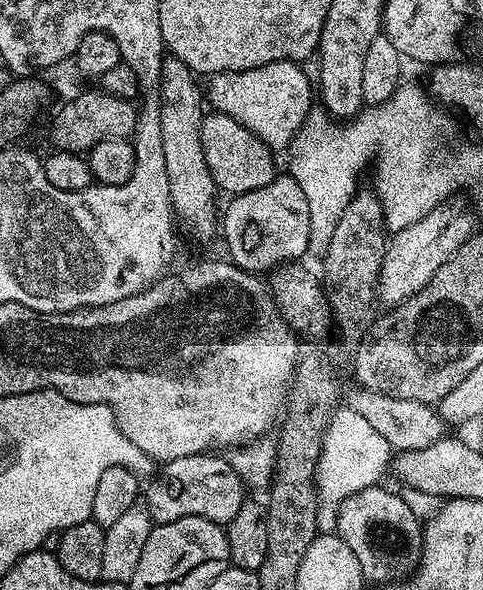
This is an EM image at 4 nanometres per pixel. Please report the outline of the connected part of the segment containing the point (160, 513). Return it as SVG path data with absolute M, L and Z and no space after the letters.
M207 451L196 455L184 455L184 459L172 459L165 462L149 478L150 486L147 489L145 486L144 489L144 507L150 513L151 521L163 525L185 517L203 517L225 527L232 519L236 519L236 511L240 511L240 507L248 500L247 486L243 485L242 477L236 475L225 456L213 457L214 455L213 452Z

